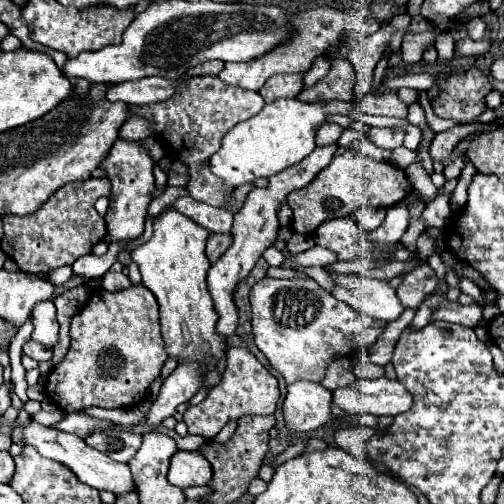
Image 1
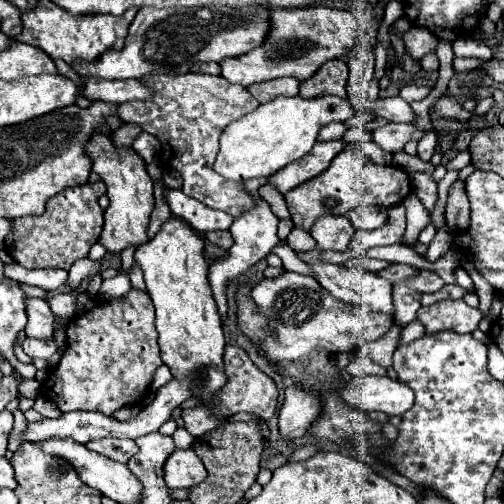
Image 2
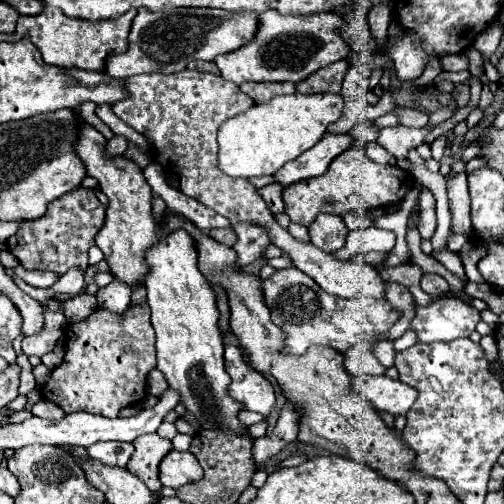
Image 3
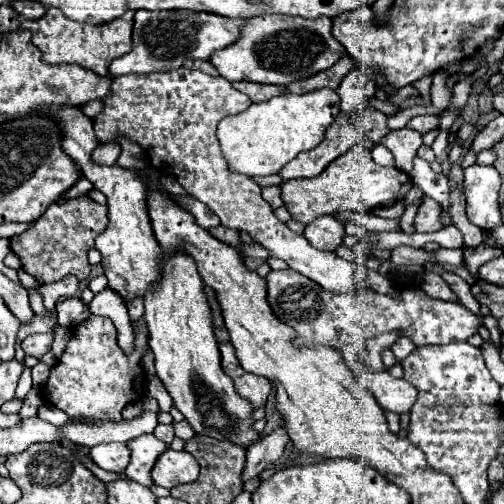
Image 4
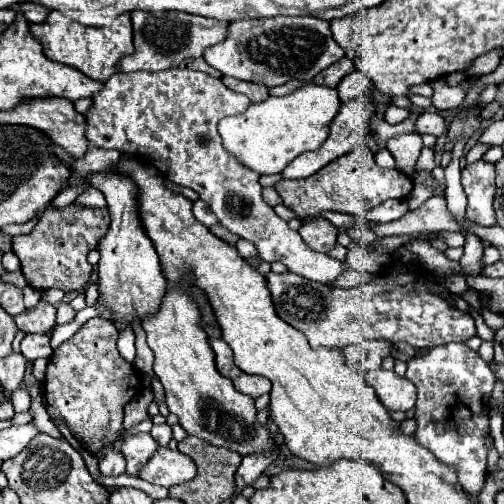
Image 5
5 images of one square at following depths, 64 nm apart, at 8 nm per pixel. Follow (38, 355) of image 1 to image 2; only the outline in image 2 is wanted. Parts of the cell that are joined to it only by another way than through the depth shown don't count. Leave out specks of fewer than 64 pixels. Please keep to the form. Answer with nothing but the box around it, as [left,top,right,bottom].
[22,336,56,360]

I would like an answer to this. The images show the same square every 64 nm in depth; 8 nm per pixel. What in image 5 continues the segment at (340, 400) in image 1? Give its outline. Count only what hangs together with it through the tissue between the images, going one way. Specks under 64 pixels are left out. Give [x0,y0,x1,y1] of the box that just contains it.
[366,370,416,410]

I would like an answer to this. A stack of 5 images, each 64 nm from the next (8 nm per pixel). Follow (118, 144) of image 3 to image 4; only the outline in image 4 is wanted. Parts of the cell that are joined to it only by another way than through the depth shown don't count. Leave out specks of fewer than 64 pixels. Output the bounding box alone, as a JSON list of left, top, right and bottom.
[92,144,120,166]

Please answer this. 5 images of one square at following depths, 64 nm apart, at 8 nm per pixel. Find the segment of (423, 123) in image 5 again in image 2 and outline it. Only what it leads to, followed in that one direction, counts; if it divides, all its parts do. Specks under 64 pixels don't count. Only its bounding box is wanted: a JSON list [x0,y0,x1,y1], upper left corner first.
[370,96,418,124]

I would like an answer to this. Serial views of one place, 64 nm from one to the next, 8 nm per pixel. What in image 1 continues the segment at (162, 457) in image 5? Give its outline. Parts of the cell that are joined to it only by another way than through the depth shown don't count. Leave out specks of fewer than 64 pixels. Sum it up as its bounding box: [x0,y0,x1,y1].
[168,450,212,488]

